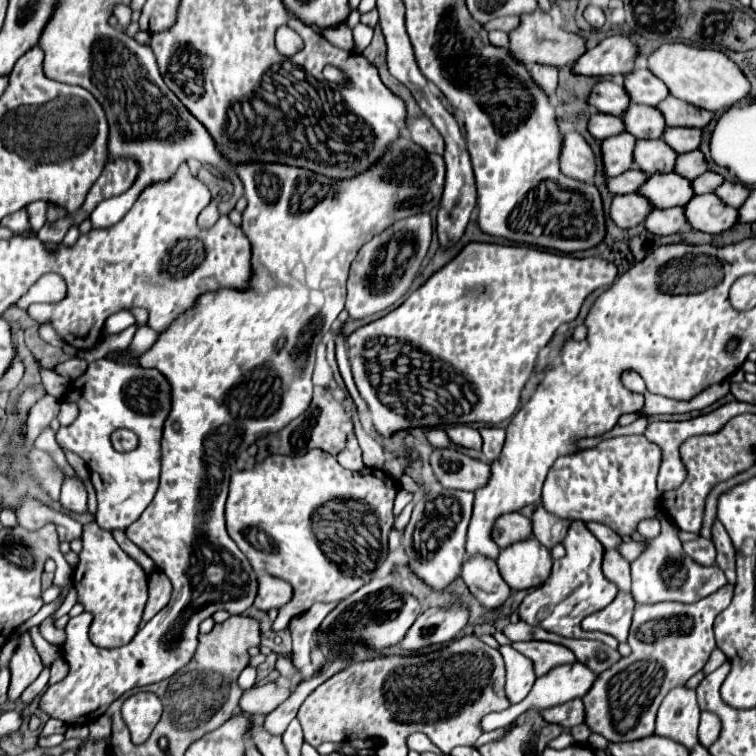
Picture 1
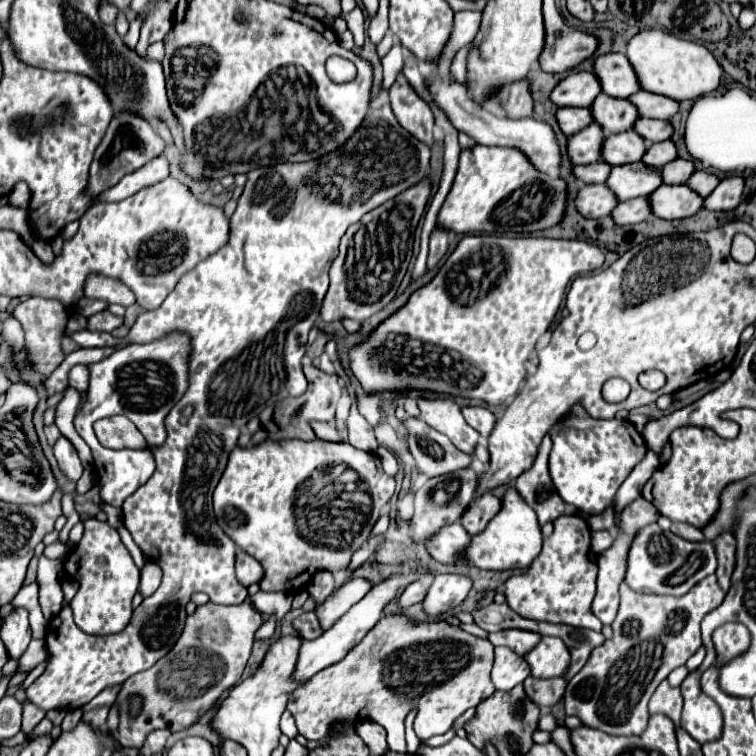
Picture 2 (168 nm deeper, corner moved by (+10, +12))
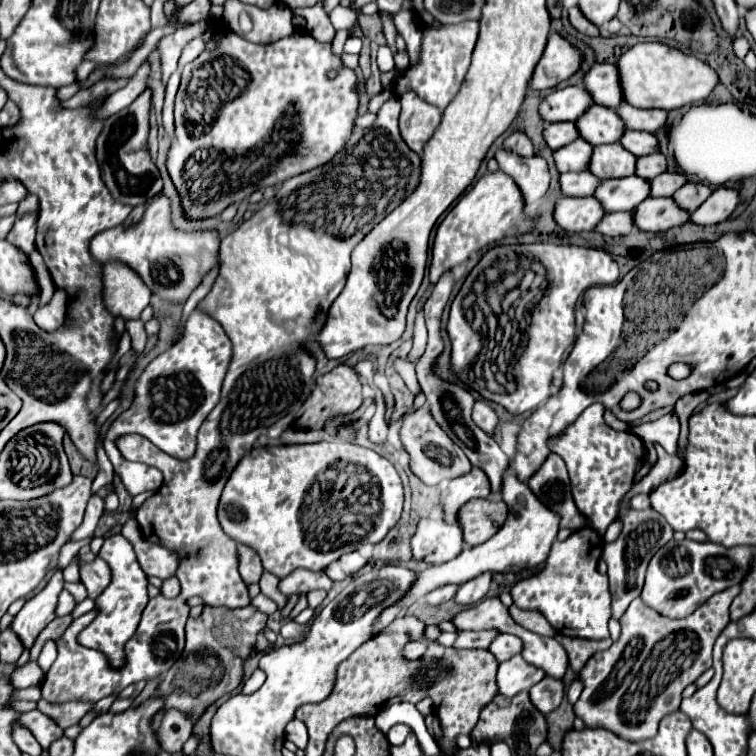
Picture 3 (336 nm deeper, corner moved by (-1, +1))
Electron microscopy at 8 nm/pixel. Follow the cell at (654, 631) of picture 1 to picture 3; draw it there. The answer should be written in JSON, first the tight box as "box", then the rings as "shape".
{"box":[573,585,737,741],"shape":[[[737,585],[715,593],[683,619],[659,615],[639,597],[633,599],[619,621],[619,641],[611,649],[595,653],[583,667],[585,689],[573,705],[575,715],[587,727],[607,729],[625,741],[655,737],[659,721],[679,709],[683,689],[711,667],[713,643],[729,623],[729,605],[737,593]]]}

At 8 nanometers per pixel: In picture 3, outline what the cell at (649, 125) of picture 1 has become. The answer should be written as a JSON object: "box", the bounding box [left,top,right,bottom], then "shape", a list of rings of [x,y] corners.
{"box":[577,105,627,147],"shape":[[[591,105],[589,111],[579,117],[577,127],[581,137],[595,147],[603,143],[617,143],[627,129],[623,119],[603,105]]]}

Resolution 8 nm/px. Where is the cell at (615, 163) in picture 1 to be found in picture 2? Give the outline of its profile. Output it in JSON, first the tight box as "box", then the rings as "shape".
{"box":[568,124,606,164],"shape":[[[588,124],[584,130],[568,138],[568,158],[572,164],[592,164],[600,160],[600,146],[606,132],[598,124]]]}

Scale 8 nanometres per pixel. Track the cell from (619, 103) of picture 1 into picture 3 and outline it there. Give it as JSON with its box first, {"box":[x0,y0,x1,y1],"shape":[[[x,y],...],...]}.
{"box":[539,85,593,123],"shape":[[[577,85],[577,87],[557,89],[551,95],[547,95],[543,99],[543,103],[539,105],[539,109],[541,109],[539,113],[549,123],[577,121],[591,105],[593,105],[591,93],[587,93],[587,89]]]}

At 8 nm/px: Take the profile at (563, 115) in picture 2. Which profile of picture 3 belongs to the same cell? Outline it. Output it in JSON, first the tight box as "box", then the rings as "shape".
{"box":[545,121,579,149],"shape":[[[561,121],[561,123],[549,123],[545,127],[545,141],[551,149],[561,149],[569,145],[571,141],[579,139],[579,129],[573,121]]]}

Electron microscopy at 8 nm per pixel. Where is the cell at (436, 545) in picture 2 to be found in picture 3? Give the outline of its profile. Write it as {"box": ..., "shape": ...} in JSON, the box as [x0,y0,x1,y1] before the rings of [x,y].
{"box":[411,519,463,565],"shape":[[[421,519],[411,539],[413,557],[427,565],[441,565],[463,551],[463,531],[441,519]]]}

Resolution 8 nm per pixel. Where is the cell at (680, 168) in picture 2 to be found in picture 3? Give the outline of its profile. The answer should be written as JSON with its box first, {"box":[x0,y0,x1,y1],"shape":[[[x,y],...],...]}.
{"box":[651,173,687,197],"shape":[[[663,173],[657,175],[651,181],[651,195],[655,197],[671,197],[679,187],[683,187],[687,183],[687,177],[683,173]]]}

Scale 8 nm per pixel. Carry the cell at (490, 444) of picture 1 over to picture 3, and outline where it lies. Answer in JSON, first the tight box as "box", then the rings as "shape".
{"box":[473,401,497,435],"shape":[[[477,401],[473,407],[473,421],[487,433],[493,435],[495,427],[497,427],[497,413],[491,409],[491,405],[487,401]]]}

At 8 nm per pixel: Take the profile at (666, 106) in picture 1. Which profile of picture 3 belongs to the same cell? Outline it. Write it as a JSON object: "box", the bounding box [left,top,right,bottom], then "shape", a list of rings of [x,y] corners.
{"box":[619,103,667,133],"shape":[[[623,103],[623,107],[619,107],[619,115],[623,117],[627,129],[637,129],[637,131],[657,133],[667,123],[667,111],[663,111],[663,109],[639,109],[639,107],[633,107],[629,103]]]}

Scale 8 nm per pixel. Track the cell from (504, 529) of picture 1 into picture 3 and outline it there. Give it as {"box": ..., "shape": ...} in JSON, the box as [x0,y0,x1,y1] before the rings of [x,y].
{"box":[459,499,507,547],"shape":[[[471,499],[463,511],[459,511],[459,525],[467,545],[475,547],[491,539],[505,523],[507,505],[503,501]]]}

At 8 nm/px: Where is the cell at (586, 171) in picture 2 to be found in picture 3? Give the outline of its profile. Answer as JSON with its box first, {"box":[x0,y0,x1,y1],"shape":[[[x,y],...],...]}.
{"box":[561,171,599,197],"shape":[[[579,171],[579,173],[563,173],[561,175],[561,191],[569,197],[587,197],[593,195],[599,187],[599,179],[591,175],[591,171]]]}

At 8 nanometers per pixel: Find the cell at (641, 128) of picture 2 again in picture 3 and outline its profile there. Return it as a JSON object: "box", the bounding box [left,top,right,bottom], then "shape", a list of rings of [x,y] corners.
{"box":[619,131,659,157],"shape":[[[625,131],[623,141],[619,141],[623,147],[627,147],[627,151],[631,151],[637,157],[643,155],[651,155],[655,151],[659,151],[659,141],[653,133],[647,131]]]}

